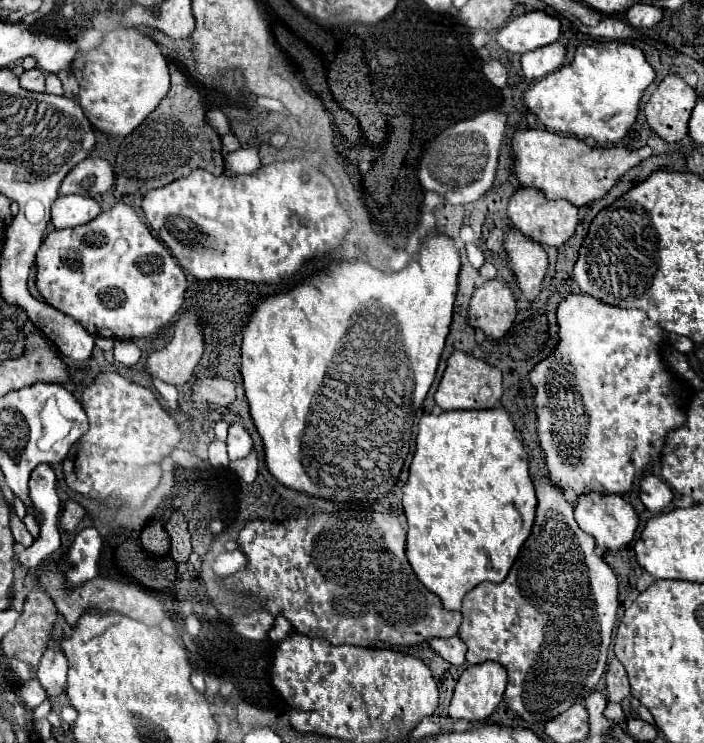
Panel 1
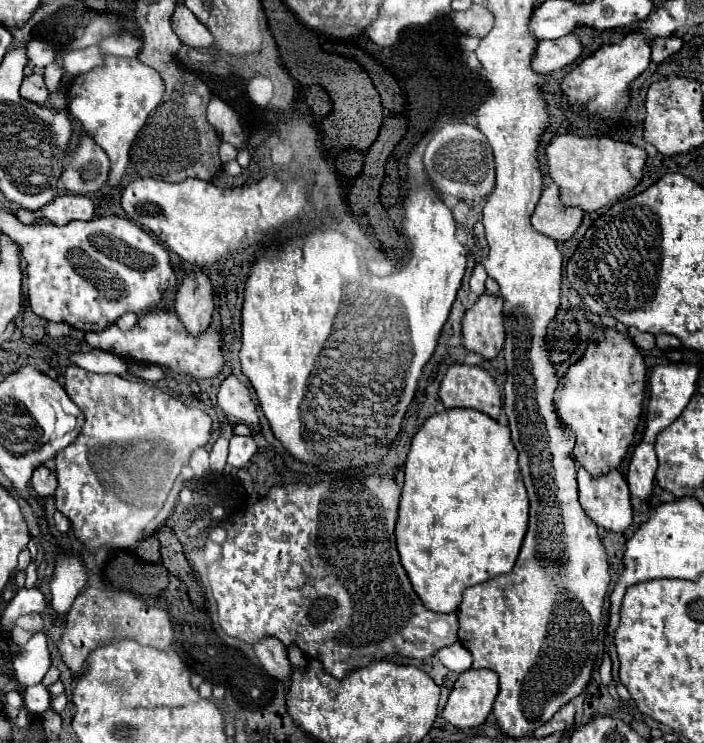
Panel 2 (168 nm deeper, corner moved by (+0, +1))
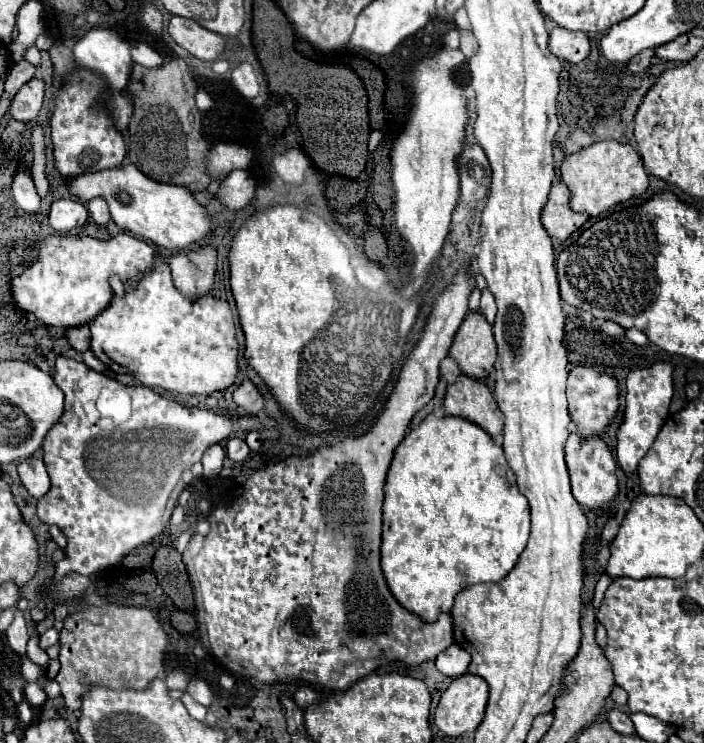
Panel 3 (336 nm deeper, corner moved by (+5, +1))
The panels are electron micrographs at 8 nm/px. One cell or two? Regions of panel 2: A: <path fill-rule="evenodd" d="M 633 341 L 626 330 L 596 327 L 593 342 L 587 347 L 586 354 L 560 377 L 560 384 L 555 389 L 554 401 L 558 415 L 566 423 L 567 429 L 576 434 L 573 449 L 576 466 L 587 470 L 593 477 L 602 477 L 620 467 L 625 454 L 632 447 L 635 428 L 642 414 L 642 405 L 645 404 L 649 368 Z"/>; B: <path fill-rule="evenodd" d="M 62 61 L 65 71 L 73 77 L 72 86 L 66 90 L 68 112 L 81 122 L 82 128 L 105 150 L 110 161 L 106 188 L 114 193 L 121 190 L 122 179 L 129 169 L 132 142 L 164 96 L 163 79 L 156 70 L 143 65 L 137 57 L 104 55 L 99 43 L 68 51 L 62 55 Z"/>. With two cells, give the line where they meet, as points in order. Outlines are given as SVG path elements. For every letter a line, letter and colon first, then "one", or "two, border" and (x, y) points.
A: one
B: two, border (104, 55), (102, 65), (73, 78)

